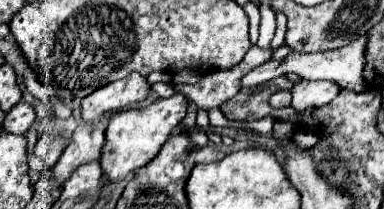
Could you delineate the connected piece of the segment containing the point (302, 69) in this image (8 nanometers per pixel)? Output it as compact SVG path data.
M362 34L360 38L356 38L354 42L336 48L336 50L326 50L326 52L316 52L316 54L302 54L302 52L290 52L284 60L268 60L262 66L254 68L252 72L248 72L246 76L240 78L240 86L242 88L252 88L258 86L260 82L284 76L288 72L296 72L306 80L332 80L338 82L342 88L348 88L352 92L364 92L366 90L366 82L364 82L364 62L366 62L366 42L368 42L368 34Z

